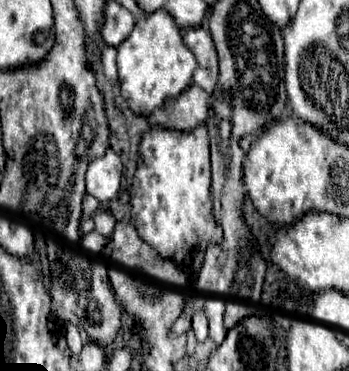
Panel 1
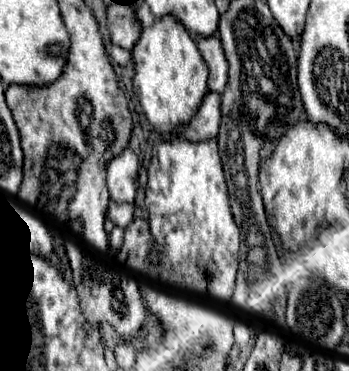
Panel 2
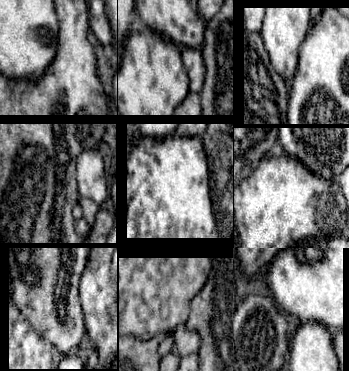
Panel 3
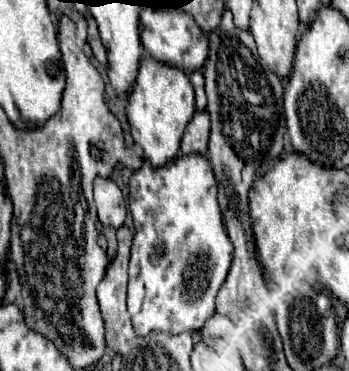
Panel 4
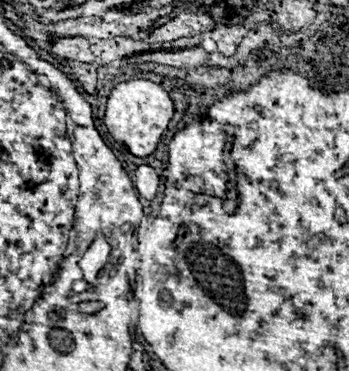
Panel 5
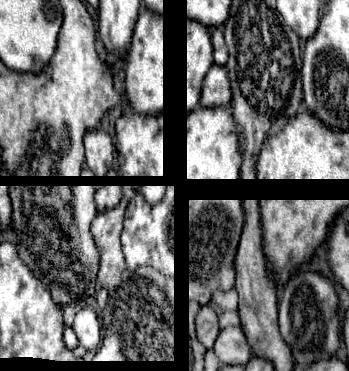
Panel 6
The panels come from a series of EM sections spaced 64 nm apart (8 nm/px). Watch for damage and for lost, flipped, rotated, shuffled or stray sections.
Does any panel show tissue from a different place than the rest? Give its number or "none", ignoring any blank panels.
5

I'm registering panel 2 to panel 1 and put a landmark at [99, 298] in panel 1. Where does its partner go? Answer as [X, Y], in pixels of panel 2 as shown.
[130, 302]

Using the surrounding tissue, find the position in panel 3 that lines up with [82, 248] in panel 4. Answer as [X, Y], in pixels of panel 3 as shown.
[57, 224]

